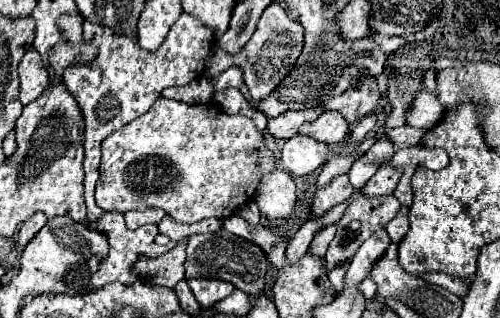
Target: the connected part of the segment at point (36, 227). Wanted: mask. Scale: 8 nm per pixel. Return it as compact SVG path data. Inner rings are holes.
M37 212L33 218L29 218L27 222L23 222L21 228L19 228L19 232L17 232L17 244L21 248L25 248L25 244L29 244L29 240L33 240L33 236L45 226L45 222L47 222L47 218L45 218L43 212Z

